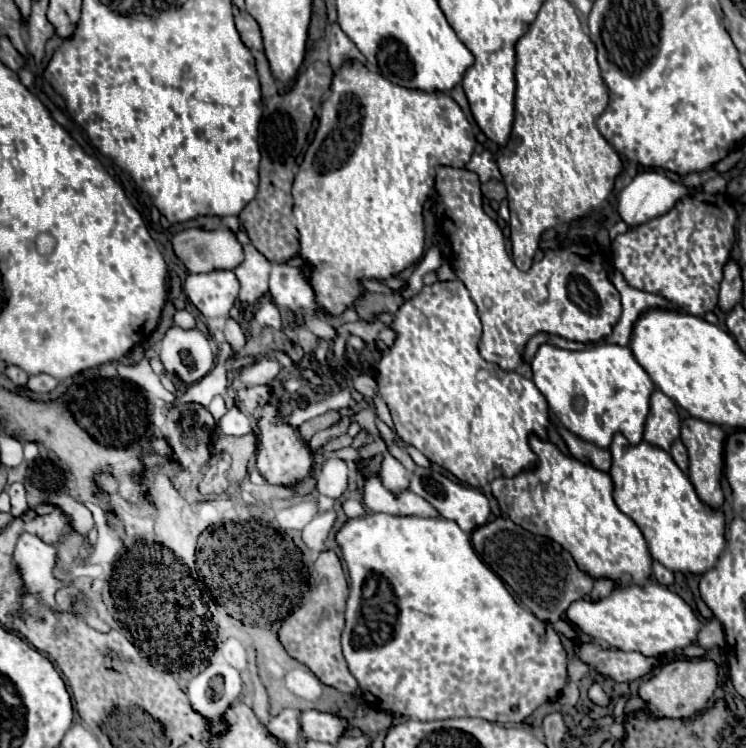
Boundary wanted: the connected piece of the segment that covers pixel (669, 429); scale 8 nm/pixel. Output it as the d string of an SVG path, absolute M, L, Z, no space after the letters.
M659 389L651 395L651 413L645 421L645 441L671 451L671 445L679 439L679 415L675 403Z

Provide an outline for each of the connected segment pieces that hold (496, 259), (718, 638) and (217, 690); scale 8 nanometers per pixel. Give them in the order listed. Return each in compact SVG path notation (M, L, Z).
M437 167L436 195L432 210L440 232L444 233L452 246L453 271L463 281L463 285L471 293L471 299L477 305L483 323L483 337L479 345L481 357L487 363L499 365L503 371L515 371L523 363L523 349L527 341L539 331L585 345L597 345L599 341L607 339L613 333L617 319L621 317L621 301L617 289L611 285L607 277L605 259L599 253L599 247L595 243L583 241L577 245L569 245L567 249L551 249L545 251L543 261L535 263L529 271L519 271L507 253L503 231L499 229L495 220L483 211L479 185L479 177L467 169Z
M709 619L701 631L699 631L699 639L695 641L697 645L711 649L711 647L725 647L725 635L723 635L723 627L717 619Z
M227 663L209 665L187 687L187 695L193 709L205 715L211 721L211 727L215 727L215 731L225 729L221 713L227 709L229 703L237 699L239 691L241 691L239 671Z

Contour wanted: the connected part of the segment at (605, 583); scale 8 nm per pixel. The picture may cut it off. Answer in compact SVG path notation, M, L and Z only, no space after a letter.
M599 579L599 581L593 585L593 591L591 591L589 599L591 599L591 601L601 601L601 599L609 597L611 591L613 591L613 581L609 581L609 579Z

